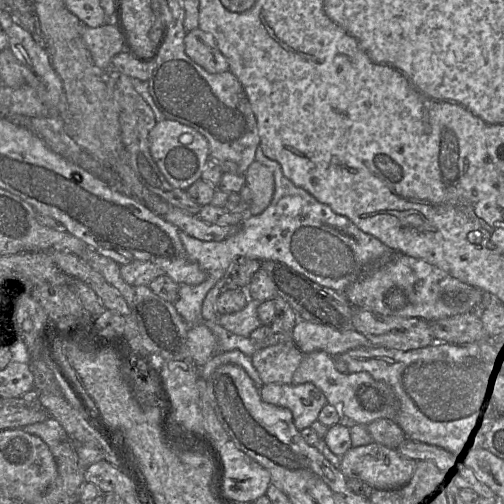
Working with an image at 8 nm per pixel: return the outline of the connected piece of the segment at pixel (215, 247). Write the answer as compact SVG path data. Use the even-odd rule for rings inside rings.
M260 146L256 149L255 160L272 171L275 182L272 201L261 214L252 216L247 211L247 217L240 224L238 232L222 241L201 241L185 232L180 231L179 233L188 259L196 263L206 273L206 279L198 285L179 285L178 298L173 305L189 325L204 321L201 315L203 300L210 289L219 280L226 277L231 264L238 258L279 261L321 286L337 292L344 292L347 287L364 274L386 263L388 256L392 253L400 253L394 252L374 236L361 231L346 216L335 213L328 205L318 202L308 192L295 186L284 176L279 163L267 158Z

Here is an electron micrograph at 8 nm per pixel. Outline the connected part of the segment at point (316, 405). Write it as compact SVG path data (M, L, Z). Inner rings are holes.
M312 383L263 384L259 394L264 402L289 409L298 431L317 421L318 414L327 403L325 395Z

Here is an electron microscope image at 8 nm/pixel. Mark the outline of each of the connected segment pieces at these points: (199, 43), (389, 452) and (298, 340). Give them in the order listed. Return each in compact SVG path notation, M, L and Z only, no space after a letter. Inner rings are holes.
M195 28L186 33L185 53L209 73L221 73L229 70L229 64L218 45L208 32Z
M375 441L352 446L339 459L337 468L346 478L360 479L378 490L405 485L414 470L414 460Z
M298 320L291 331L292 341L303 354L323 351L333 356L362 347L374 346L356 330L337 330L326 325Z

